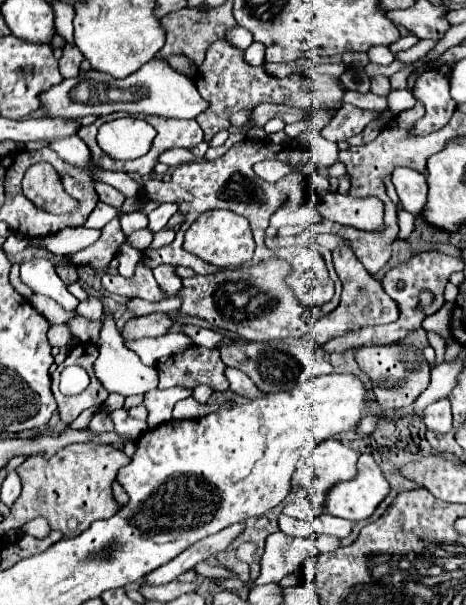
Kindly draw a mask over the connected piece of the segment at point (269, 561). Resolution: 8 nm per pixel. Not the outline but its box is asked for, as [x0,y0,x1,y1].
[255,530,317,584]

